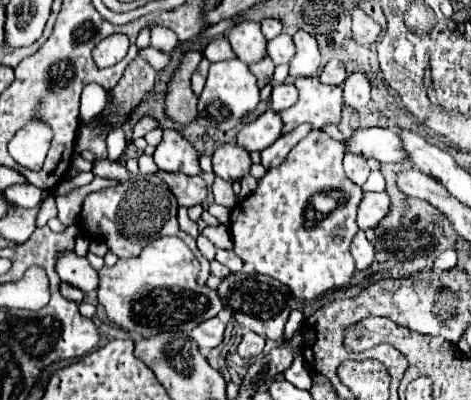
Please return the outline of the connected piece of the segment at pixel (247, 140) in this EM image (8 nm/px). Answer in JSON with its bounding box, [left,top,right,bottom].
[237,108,281,152]

